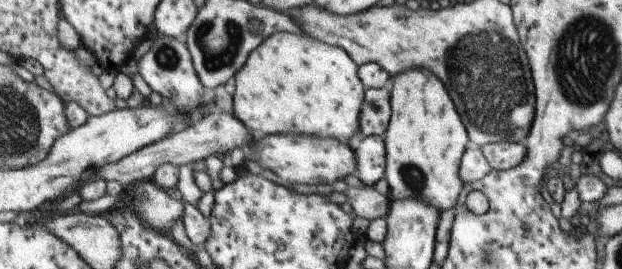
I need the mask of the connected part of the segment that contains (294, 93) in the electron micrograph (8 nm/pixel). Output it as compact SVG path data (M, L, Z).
M277 32L253 50L245 66L234 77L230 91L233 114L255 139L274 134L302 134L319 138L335 138L345 144L361 131L361 108L366 85L359 78L359 65L354 57L337 45L331 45L306 34Z

